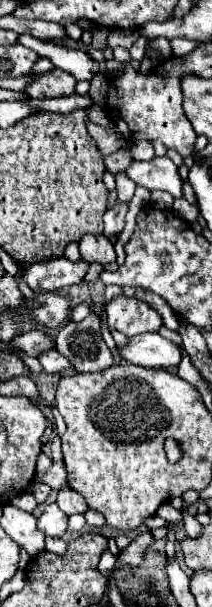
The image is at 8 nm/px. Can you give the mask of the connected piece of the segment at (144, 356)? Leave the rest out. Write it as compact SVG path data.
M140 334L130 338L126 348L118 348L122 358L144 368L174 368L182 360L182 346L160 334Z

